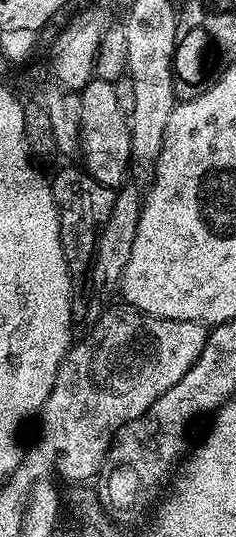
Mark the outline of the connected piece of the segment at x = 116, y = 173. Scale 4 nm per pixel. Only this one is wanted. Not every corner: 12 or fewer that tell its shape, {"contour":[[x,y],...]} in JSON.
{"contour":[[92,77],[78,99],[87,173],[124,185],[128,115],[114,82]]}

